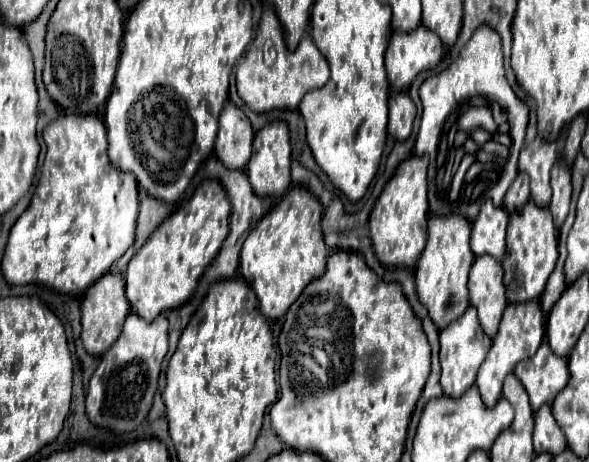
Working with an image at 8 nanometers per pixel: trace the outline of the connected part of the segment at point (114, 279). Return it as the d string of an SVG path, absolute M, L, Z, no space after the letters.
M106 273L104 277L100 277L100 281L94 281L82 297L82 341L84 341L84 349L94 355L100 357L104 353L104 349L108 349L120 335L122 323L126 319L126 315L130 313L130 305L126 299L126 291L124 291L124 277L120 273Z

